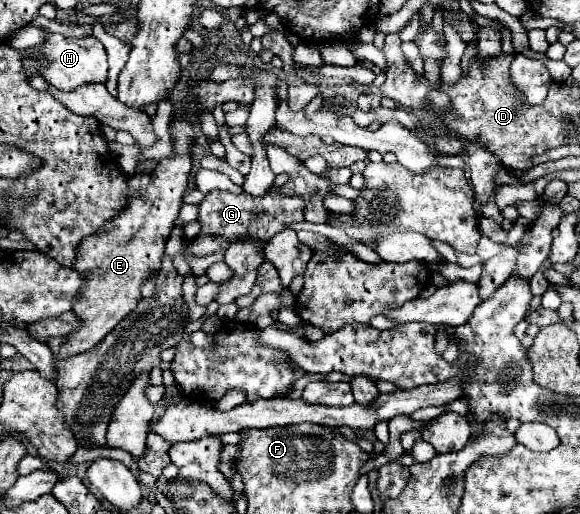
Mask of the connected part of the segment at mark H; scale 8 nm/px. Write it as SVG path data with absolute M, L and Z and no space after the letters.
M47 30L45 44L41 48L41 58L47 60L45 66L39 66L39 74L45 78L47 84L53 84L61 90L73 90L81 84L89 82L105 82L107 80L107 54L103 44L89 36L89 38L67 38L63 34Z

